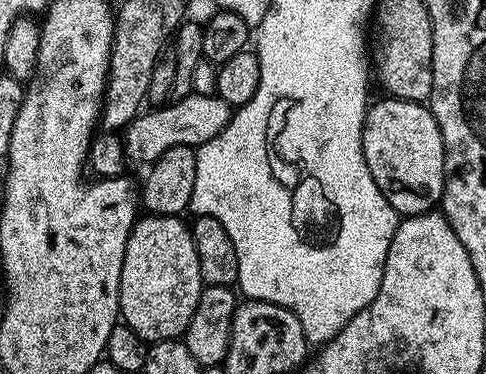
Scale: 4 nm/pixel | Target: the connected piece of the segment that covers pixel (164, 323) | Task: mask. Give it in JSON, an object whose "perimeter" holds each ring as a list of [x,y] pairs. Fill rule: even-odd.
{"perimeter":[[[147,215],[143,218],[136,220],[134,227],[131,229],[131,234],[127,240],[125,253],[123,255],[123,266],[121,267],[121,283],[119,284],[119,311],[122,320],[125,322],[133,332],[139,334],[147,343],[154,343],[156,341],[170,341],[176,335],[182,334],[183,330],[187,327],[187,320],[193,315],[193,311],[197,307],[197,299],[199,293],[205,284],[201,271],[199,270],[199,256],[197,255],[197,247],[195,240],[191,237],[191,230],[185,224],[179,222],[180,218],[175,215]]]}

